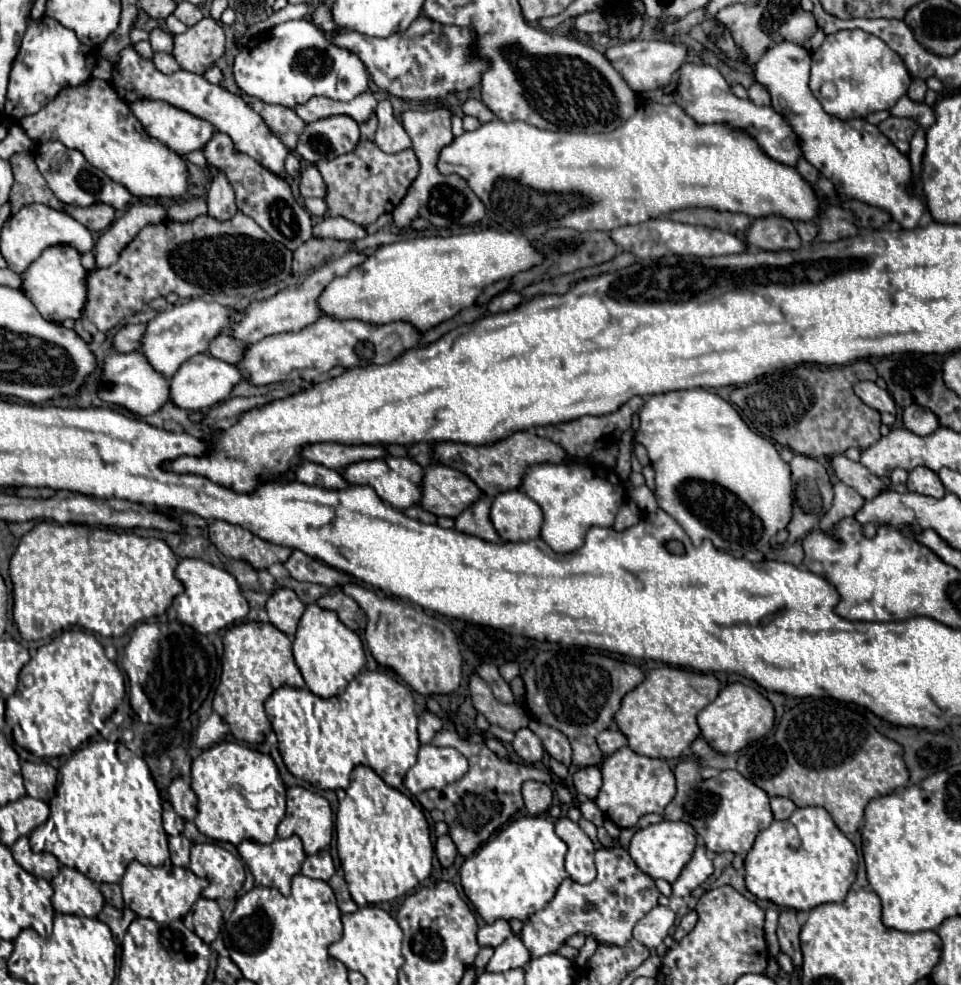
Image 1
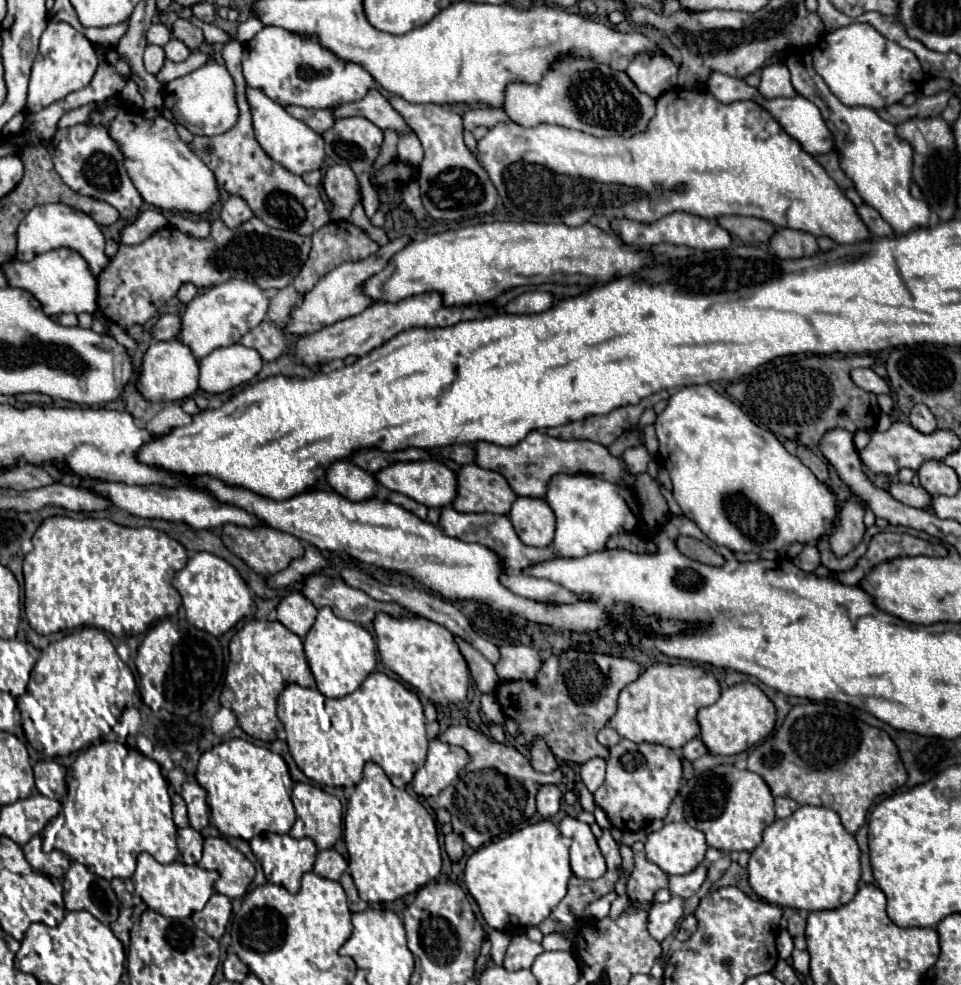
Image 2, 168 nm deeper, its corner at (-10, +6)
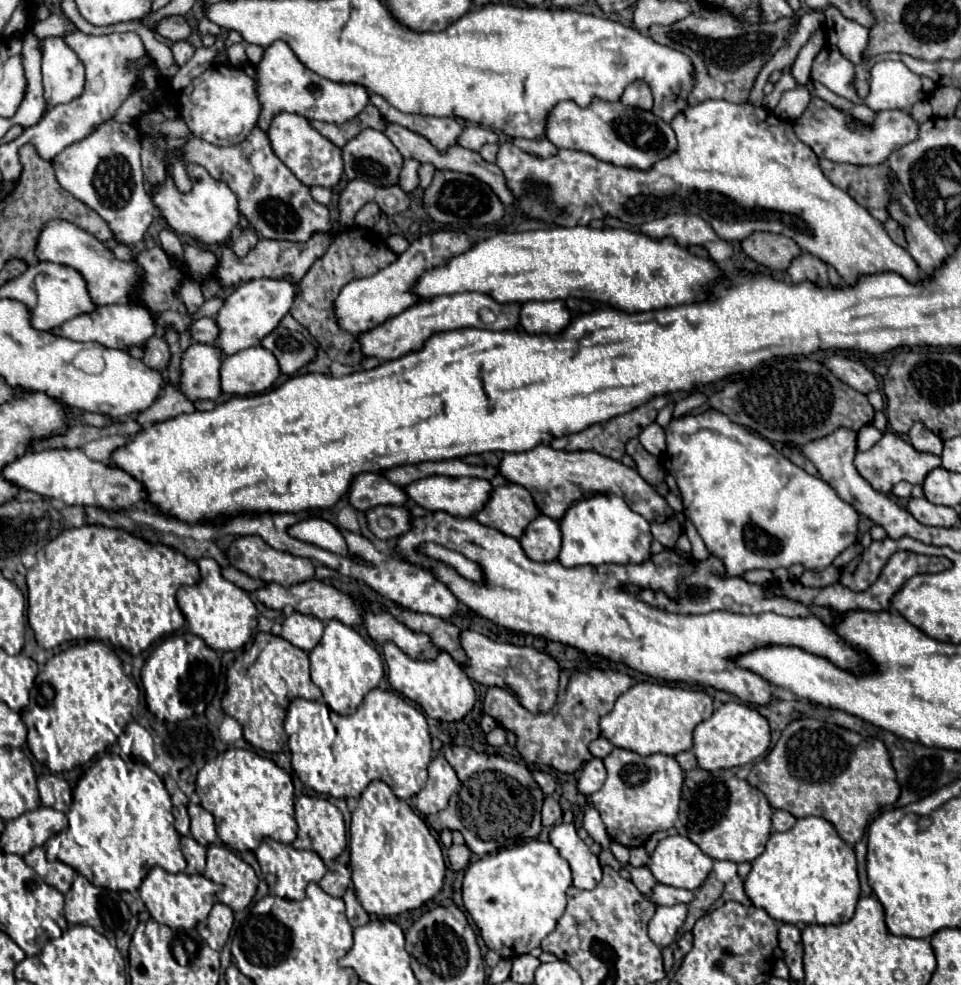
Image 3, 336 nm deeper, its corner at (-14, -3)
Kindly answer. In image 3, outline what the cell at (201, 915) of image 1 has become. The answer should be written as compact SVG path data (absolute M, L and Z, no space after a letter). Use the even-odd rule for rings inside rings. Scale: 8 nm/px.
M216 903L208 918L198 924L197 930L210 948L221 951L229 938L232 923L234 923L232 909L222 903Z

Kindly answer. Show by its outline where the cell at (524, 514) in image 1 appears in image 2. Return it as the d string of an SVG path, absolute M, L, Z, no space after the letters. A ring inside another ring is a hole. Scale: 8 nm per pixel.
M518 498L508 514L526 546L550 546L554 540L554 512L542 498Z

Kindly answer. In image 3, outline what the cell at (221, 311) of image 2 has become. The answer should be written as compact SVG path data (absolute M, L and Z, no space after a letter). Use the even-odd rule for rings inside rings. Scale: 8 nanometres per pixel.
M252 279L248 283L238 285L226 299L220 311L216 313L214 321L218 325L218 337L214 347L220 349L224 355L234 355L240 349L248 349L252 345L258 345L264 335L268 335L280 319L288 313L292 299L298 291L298 285L294 285L290 279Z

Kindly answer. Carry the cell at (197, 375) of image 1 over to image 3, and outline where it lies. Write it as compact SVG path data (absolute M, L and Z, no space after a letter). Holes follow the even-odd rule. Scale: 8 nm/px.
M248 347L242 349L230 357L222 357L222 367L220 367L220 389L222 393L228 395L250 395L250 393L262 393L272 387L276 381L280 369L276 357L264 349L264 347Z

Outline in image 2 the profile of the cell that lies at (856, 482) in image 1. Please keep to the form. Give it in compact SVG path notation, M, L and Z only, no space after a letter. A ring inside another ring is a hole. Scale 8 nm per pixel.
M892 482L888 490L898 502L912 506L912 508L930 508L932 496L922 488L922 486L912 486L912 484L902 484L902 482Z

